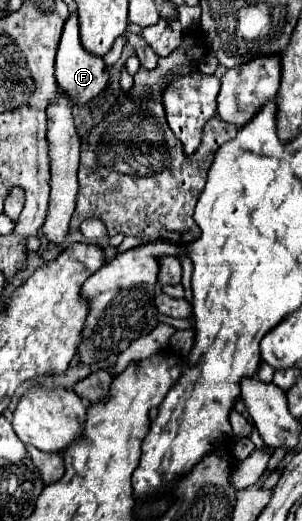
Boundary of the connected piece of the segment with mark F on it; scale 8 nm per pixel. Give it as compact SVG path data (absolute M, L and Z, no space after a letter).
M69 16L69 20L63 28L63 36L61 36L57 60L55 60L55 80L57 80L59 90L63 94L67 94L75 106L85 106L87 102L97 98L101 94L101 90L107 90L107 86L109 86L109 68L105 66L103 58L91 56L79 42L77 16Z

